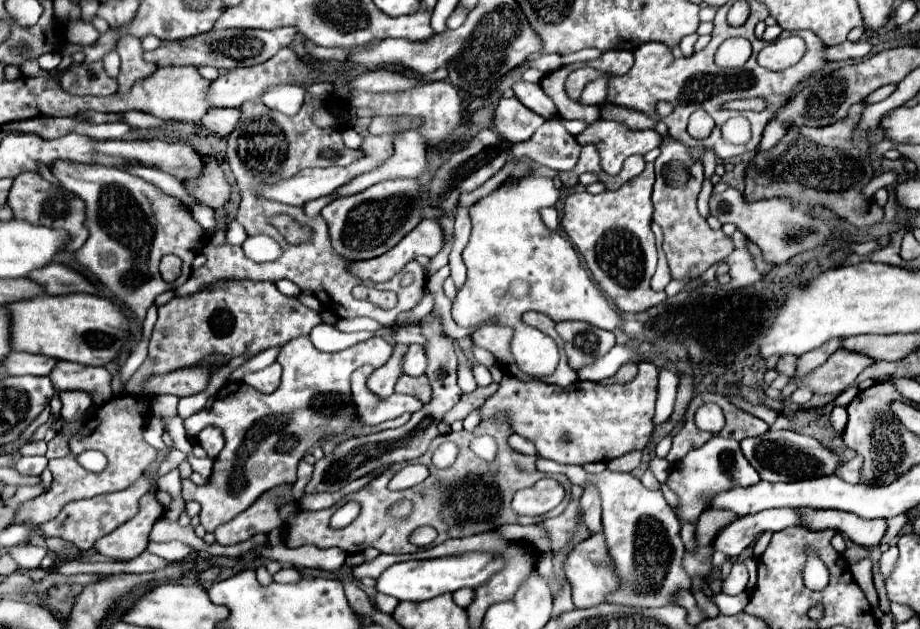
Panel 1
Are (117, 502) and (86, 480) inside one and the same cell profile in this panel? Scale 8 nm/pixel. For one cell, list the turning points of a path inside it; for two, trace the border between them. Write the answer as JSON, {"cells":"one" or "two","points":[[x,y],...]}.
{"cells":"two","points":[[61,511],[63,511],[65,506],[79,500],[91,499],[98,495],[126,490],[132,486],[132,483],[136,482],[136,479],[145,474]]}

